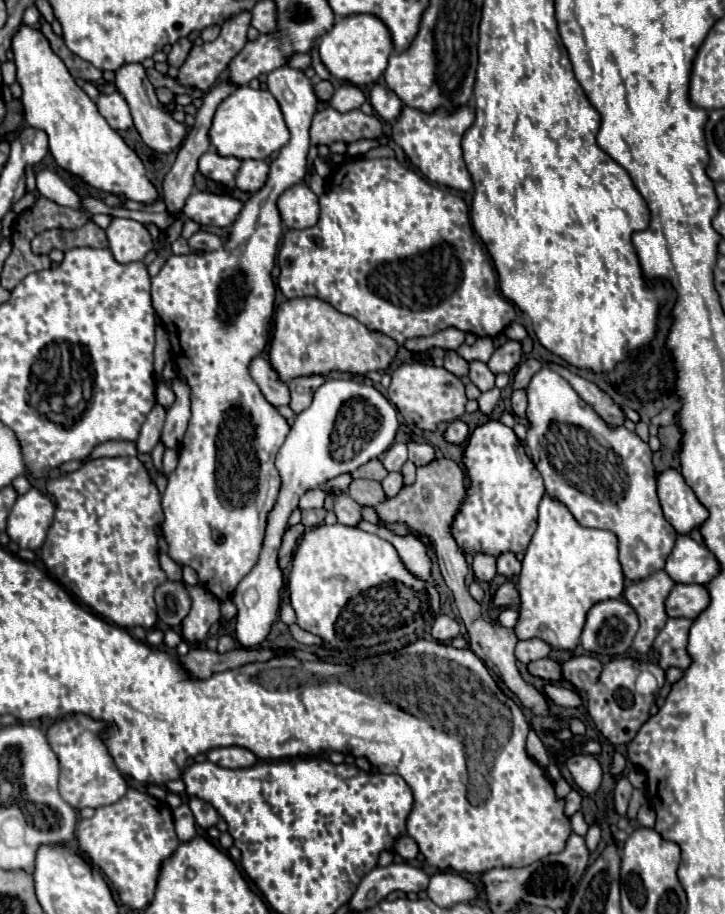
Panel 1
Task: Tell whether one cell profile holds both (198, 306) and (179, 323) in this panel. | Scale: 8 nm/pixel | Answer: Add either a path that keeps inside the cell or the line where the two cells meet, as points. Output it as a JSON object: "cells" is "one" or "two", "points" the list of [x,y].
{"cells":"one","points":[[191,316]]}

